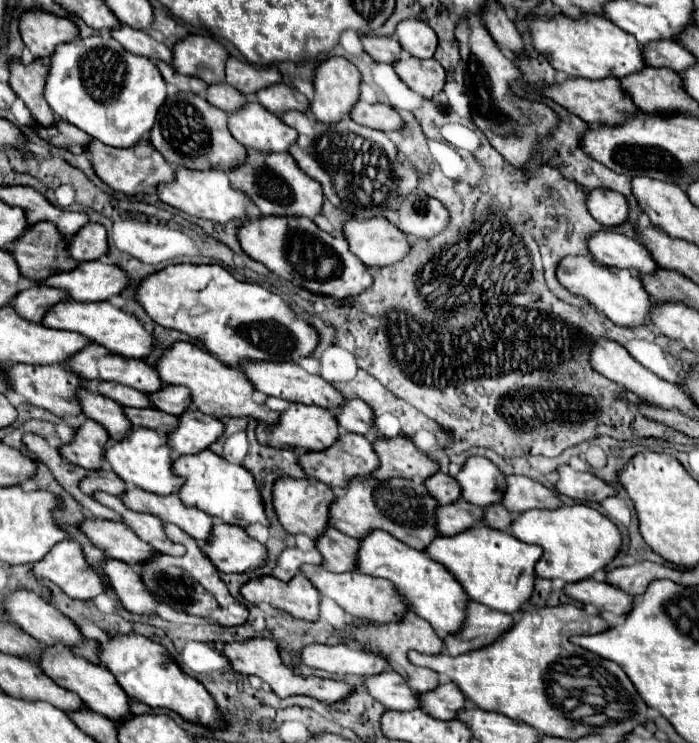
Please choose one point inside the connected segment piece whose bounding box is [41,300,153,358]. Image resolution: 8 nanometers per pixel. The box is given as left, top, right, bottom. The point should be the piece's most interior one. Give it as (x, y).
(104, 324)

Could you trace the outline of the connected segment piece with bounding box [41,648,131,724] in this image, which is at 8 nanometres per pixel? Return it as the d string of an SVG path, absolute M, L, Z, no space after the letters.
M45 648L43 656L41 656L41 670L49 678L53 678L59 686L63 686L63 688L79 694L79 698L85 700L85 704L87 704L89 710L99 712L99 714L107 716L109 720L115 720L117 724L125 722L131 716L131 708L129 708L131 698L125 694L125 690L117 684L115 676L105 666L91 664L91 662L75 656L67 648L63 652L55 652L53 648Z

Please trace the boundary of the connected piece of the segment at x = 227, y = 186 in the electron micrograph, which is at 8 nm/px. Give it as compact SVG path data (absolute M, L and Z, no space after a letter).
M177 168L175 174L177 174L177 178L173 184L161 184L157 188L157 196L165 204L169 204L189 216L195 216L201 220L211 220L217 224L227 224L231 220L241 220L245 224L251 218L247 208L253 206L253 200L249 200L249 196L245 196L237 188L233 188L233 184L225 172L219 172L219 170L191 172L187 168Z

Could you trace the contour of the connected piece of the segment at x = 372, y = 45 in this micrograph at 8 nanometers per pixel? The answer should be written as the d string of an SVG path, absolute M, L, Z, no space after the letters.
M361 36L365 52L375 60L375 62L387 62L393 64L399 58L403 58L403 48L395 38L385 38L385 36Z

